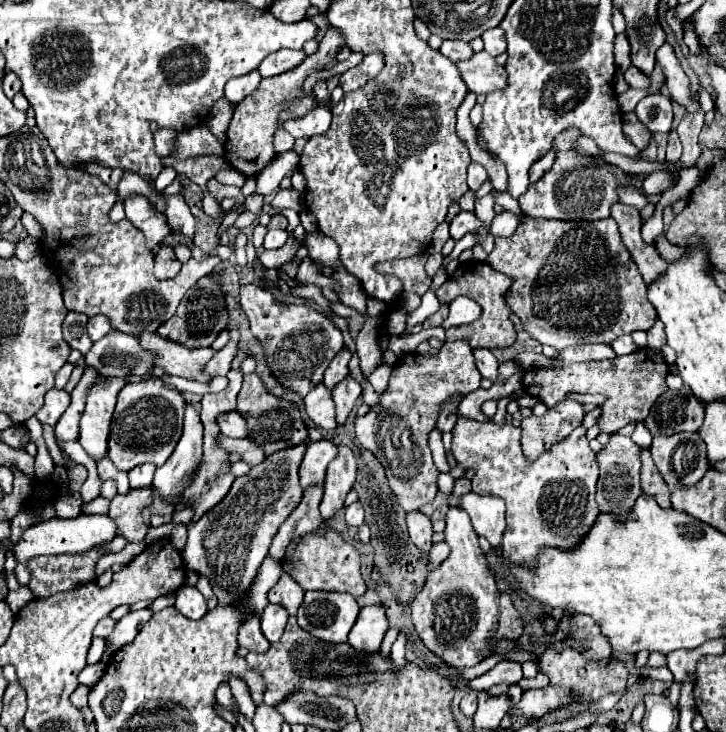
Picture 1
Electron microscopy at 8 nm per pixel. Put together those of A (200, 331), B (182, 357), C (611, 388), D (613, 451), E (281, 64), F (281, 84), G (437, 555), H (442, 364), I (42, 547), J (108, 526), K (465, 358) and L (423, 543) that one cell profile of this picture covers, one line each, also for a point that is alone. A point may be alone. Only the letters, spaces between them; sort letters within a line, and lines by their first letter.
A
B
C
D
E
F
G
H K
I J
L

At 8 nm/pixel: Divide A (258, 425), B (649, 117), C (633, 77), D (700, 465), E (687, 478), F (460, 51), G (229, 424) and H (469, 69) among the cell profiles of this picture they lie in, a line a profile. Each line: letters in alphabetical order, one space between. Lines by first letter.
A
B
C
D E
F
G
H

